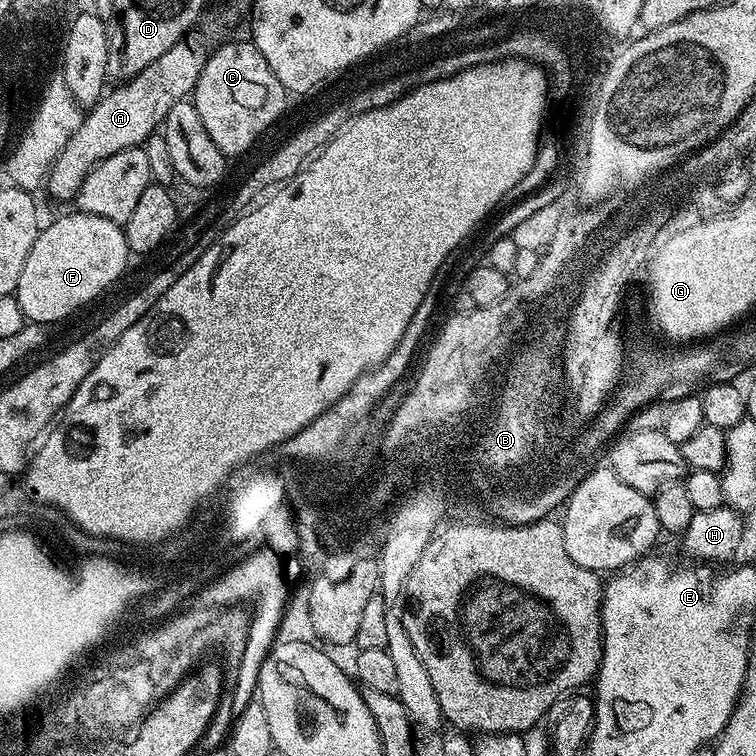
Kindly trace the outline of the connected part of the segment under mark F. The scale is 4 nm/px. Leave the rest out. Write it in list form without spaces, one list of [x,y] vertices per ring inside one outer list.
[[[72,210],[69,216],[60,216],[53,224],[45,223],[41,227],[30,250],[30,258],[26,258],[26,266],[22,266],[22,278],[18,278],[14,295],[31,323],[52,326],[55,320],[66,319],[71,312],[90,303],[99,292],[106,291],[123,274],[128,259],[128,243],[121,225],[110,222],[110,218],[98,218],[94,214]]]

